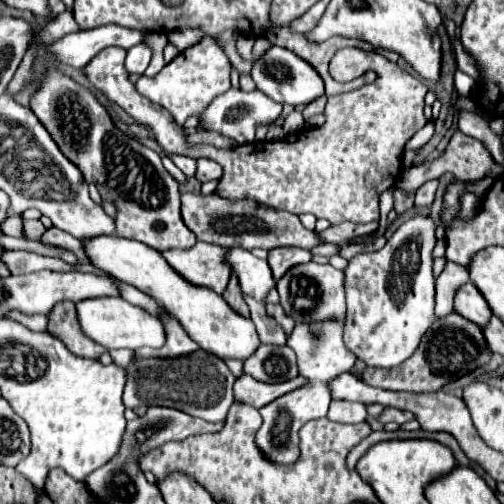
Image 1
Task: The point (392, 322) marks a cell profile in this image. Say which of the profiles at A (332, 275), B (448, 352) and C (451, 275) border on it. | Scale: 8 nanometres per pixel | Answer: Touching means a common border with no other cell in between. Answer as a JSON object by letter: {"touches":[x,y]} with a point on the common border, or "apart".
{"A":{"touches":[345,297]},"B":{"touches":[408,357]},"C":{"touches":[434,299]}}

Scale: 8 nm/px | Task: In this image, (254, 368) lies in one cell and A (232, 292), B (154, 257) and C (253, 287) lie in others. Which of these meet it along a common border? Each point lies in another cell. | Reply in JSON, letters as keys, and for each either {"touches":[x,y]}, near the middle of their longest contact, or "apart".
{"A":"apart","B":{"touches":[253,353]},"C":"apart"}

